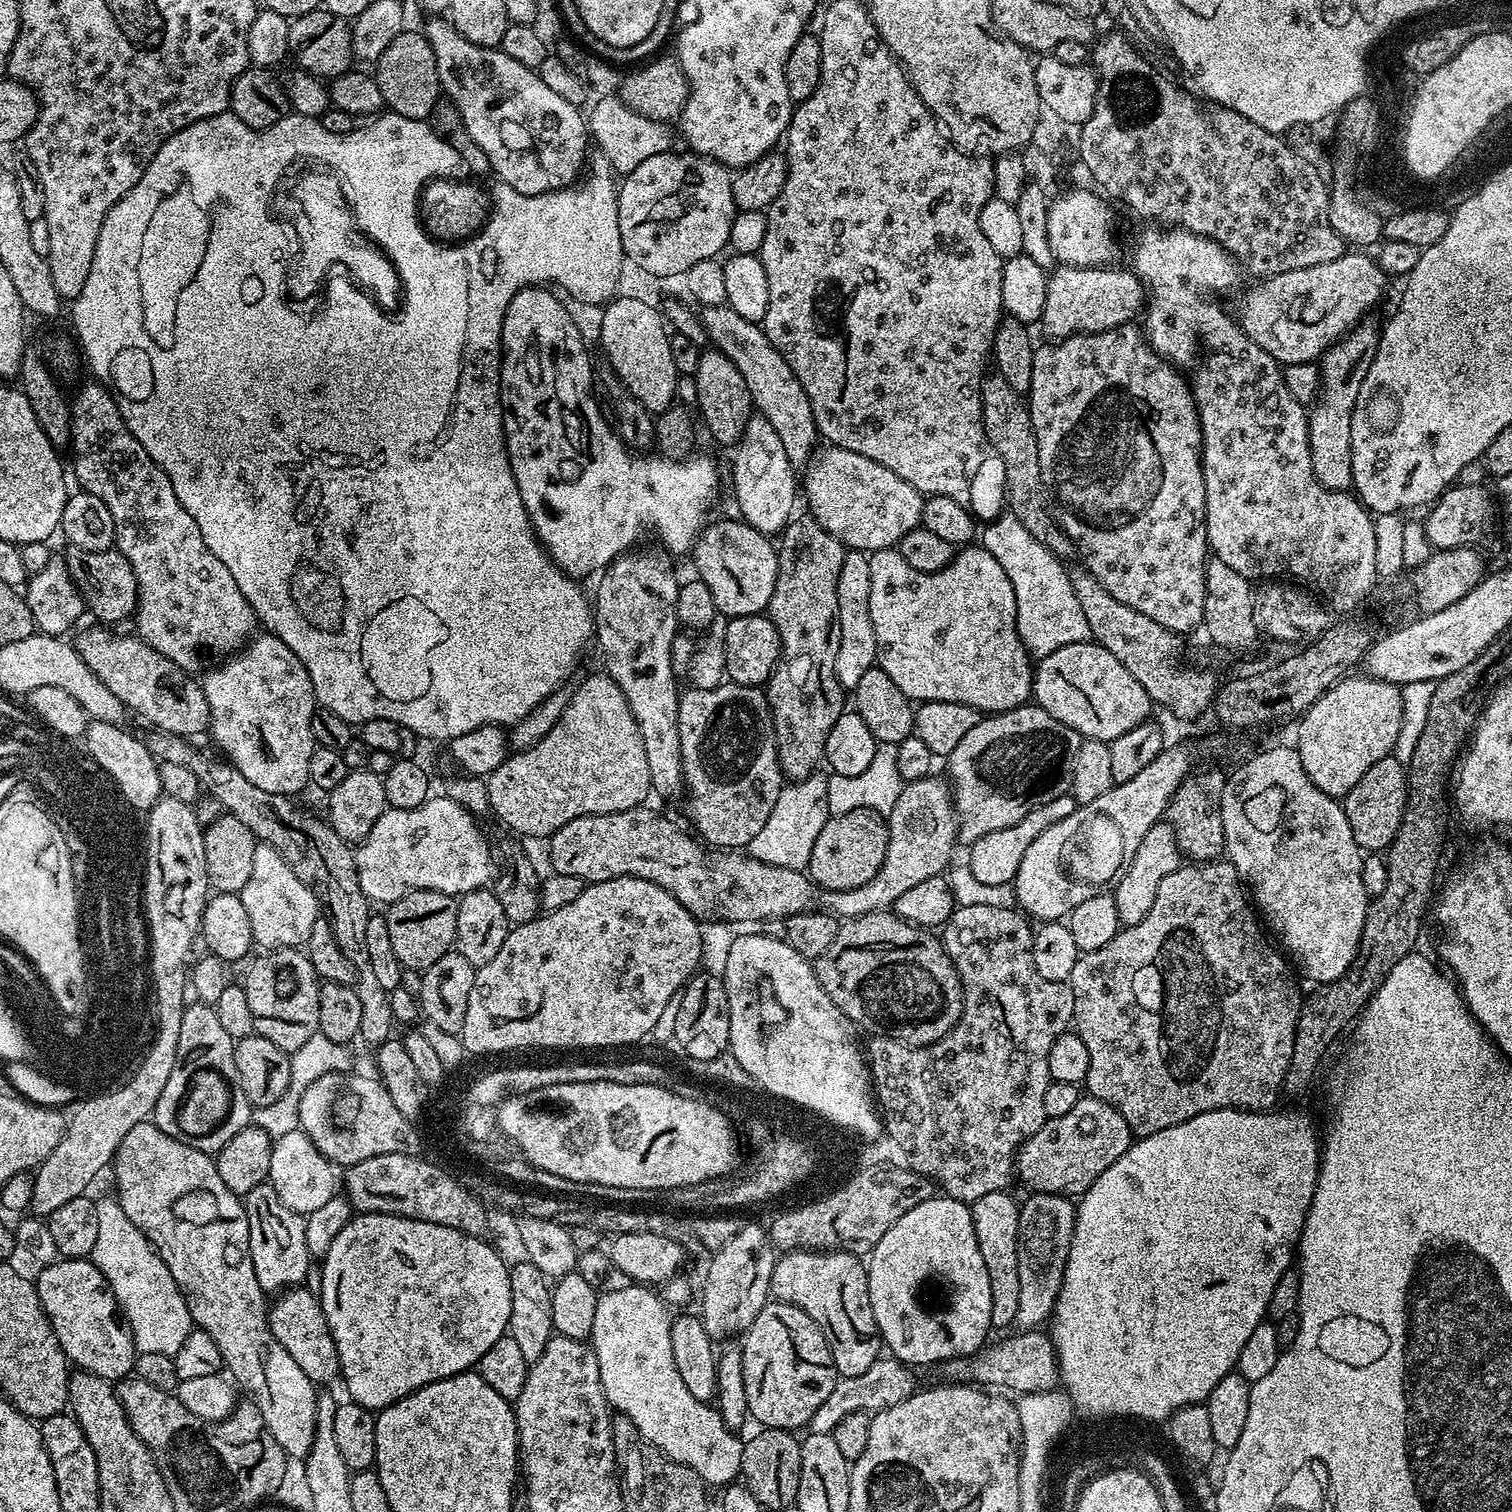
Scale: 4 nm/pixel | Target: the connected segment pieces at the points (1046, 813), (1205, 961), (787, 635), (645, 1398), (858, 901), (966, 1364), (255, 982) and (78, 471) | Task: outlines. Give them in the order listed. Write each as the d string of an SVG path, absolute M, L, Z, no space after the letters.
M1071 794L1059 796L1054 798L1054 802L1046 802L1030 810L1026 818L1014 822L1014 826L1006 826L1006 830L990 830L990 834L982 834L982 838L975 840L967 849L966 865L970 872L983 885L1011 885L1018 874L1018 866L1022 866L1022 858L1026 854L1026 849L1034 843L1034 838L1038 838L1038 834L1043 834L1045 830L1050 830L1054 822L1062 822L1062 818L1070 818L1070 814L1074 814L1077 806L1076 799Z
M1228 860L1188 862L1174 870L1174 874L1166 874L1146 918L1137 924L1121 927L1116 936L1106 942L1106 946L1098 946L1098 950L1081 954L1068 976L1067 983L1074 994L1074 1031L1090 1050L1090 1070L1084 1079L1087 1095L1109 1103L1118 1114L1122 1114L1137 1137L1158 1134L1158 1130L1178 1126L1210 1110L1238 1108L1246 1112L1267 1112L1277 1107L1276 1099L1281 1099L1290 1058L1294 1054L1294 1034L1300 1017L1302 996L1298 994L1291 967L1284 972L1280 968L1258 968L1258 954L1242 952L1242 940L1228 940L1228 914L1234 914L1234 898L1228 896L1230 880L1226 878L1226 874L1230 874L1228 868L1231 864Z
M804 514L801 520L793 518L785 524L778 540L778 551L778 582L774 582L774 594L770 594L766 615L774 622L780 635L780 661L776 663L776 669L767 682L766 695L768 708L772 711L780 770L789 781L795 781L817 771L816 763L821 763L826 734L830 734L830 726L834 726L834 722L838 722L840 715L846 711L846 690L838 682L838 674L834 674L834 658L838 654L840 641L840 607L836 587L838 570L842 570L842 558L846 549L834 534L827 532L811 515Z
M648 1286L614 1290L599 1297L590 1343L598 1358L604 1397L619 1415L634 1422L644 1440L664 1452L674 1462L696 1471L706 1485L731 1485L740 1476L744 1440L736 1437L739 1435L726 1426L719 1411L711 1403L694 1398L694 1394L686 1390L682 1377L678 1374L678 1366L674 1366L674 1346L670 1346L674 1316L668 1311L669 1305Z
M933 774L921 780L907 781L903 785L898 802L886 816L888 845L886 858L878 874L874 874L874 878L870 878L870 882L862 886L841 892L813 884L803 871L768 865L740 850L711 852L695 835L687 836L674 821L667 820L662 813L655 812L654 809L648 808L649 806L597 816L583 816L574 818L574 822L566 822L566 826L559 828L547 841L548 860L552 863L553 873L561 872L567 876L582 878L585 882L609 880L619 876L633 876L642 878L646 882L654 882L670 894L674 894L674 898L678 898L678 902L682 902L682 906L686 906L686 910L690 910L690 914L701 922L737 920L740 924L748 924L751 920L757 922L784 920L789 916L817 910L849 921L862 914L891 909L898 898L906 894L906 890L918 886L918 882L922 882L925 878L941 875L953 863L952 851L958 848L958 817L954 793L943 779L939 780L938 776Z
M1020 1330L1015 1334L1017 1336L1008 1336L997 1344L989 1343L971 1356L955 1356L953 1360L945 1360L939 1365L938 1372L948 1382L971 1382L976 1386L997 1384L1000 1387L997 1389L1016 1392L1015 1394L1057 1391L1060 1384L1060 1363L1056 1361L1051 1335L1044 1330Z
M273 948L265 951L244 972L242 987L246 990L246 1003L250 1005L250 1014L254 1014L254 1033L262 1038L270 1038L289 1054L298 1050L310 1038L320 1031L320 975L314 970L307 955L300 948Z
M99 382L91 383L82 385L77 390L76 397L71 397L70 400L72 409L71 475L72 472L76 475L76 480L80 483L77 485L83 491L94 494L94 498L102 498L102 502L106 502L106 510L110 510L110 518L114 518L114 530L116 531L115 551L124 555L126 562L130 562L130 566L134 570L136 585L138 586L138 598L136 599L136 610L134 613L134 621L136 620L135 635L139 636L141 640L145 640L154 650L158 650L160 656L170 658L170 662L177 664L182 671L189 674L196 674L196 671L199 673L201 670L209 667L210 661L208 661L208 656L212 659L212 662L220 662L239 652L248 643L250 637L258 628L256 611L252 609L250 602L246 602L242 590L238 590L238 582L234 582L234 574L230 574L230 570L226 570L226 566L222 566L222 562L218 562L218 558L214 558L214 554L210 554L206 542L202 542L202 530L198 530L198 522L194 522L194 518L190 518L190 514L186 511L186 506L182 506L182 502L178 502L178 494L174 494L174 486L170 486L170 478L166 478L166 474L158 466L158 462L154 462L150 458L150 454L146 454L146 450L142 450L142 442L138 442L138 438L134 438L134 434L130 434L130 430L116 405L115 395L109 392L103 384Z

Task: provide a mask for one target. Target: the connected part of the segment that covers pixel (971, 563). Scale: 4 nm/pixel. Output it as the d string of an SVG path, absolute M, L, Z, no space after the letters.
M964 546L953 555L951 562L937 572L923 572L909 566L906 558L896 548L884 548L881 552L873 552L868 556L870 562L870 622L874 622L874 638L876 639L876 664L913 702L937 700L938 702L962 702L976 709L981 714L1009 712L1029 703L1032 696L1032 674L1034 671L1033 657L1024 648L1022 638L1016 625L1016 603L1014 602L1014 586L1010 586L1010 578L1006 578L1006 570L983 546Z

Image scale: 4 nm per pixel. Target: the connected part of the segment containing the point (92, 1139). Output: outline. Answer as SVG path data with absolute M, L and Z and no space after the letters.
M184 1000L179 1004L160 1004L160 1016L153 1042L148 1047L148 1053L145 1054L144 1060L140 1063L140 1069L132 1075L130 1082L126 1082L121 1088L116 1088L112 1092L92 1094L81 1099L84 1101L73 1110L72 1117L70 1115L67 1117L64 1137L58 1142L58 1146L54 1146L54 1150L50 1150L47 1158L40 1163L40 1167L35 1169L34 1198L30 1209L33 1217L47 1218L52 1216L54 1210L58 1210L58 1206L66 1206L66 1202L70 1202L70 1198L85 1195L89 1191L88 1187L91 1186L92 1179L107 1164L109 1167L115 1161L116 1151L122 1138L126 1138L126 1134L130 1134L130 1130L134 1130L134 1126L145 1123L155 1113L158 1098L166 1087L166 1078L170 1078L170 1074L174 1070L174 1062L178 1058L179 1016L184 1012L185 1007Z

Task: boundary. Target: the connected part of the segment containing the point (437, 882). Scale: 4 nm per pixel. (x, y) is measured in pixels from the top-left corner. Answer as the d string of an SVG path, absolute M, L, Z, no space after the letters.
M447 794L433 795L422 807L414 810L385 810L378 822L374 822L374 830L370 830L365 840L359 841L354 852L358 882L369 901L376 903L377 900L381 906L387 906L423 888L459 897L475 888L491 885L497 875L498 864L492 861L492 848L476 820L479 819L473 813L466 811Z

